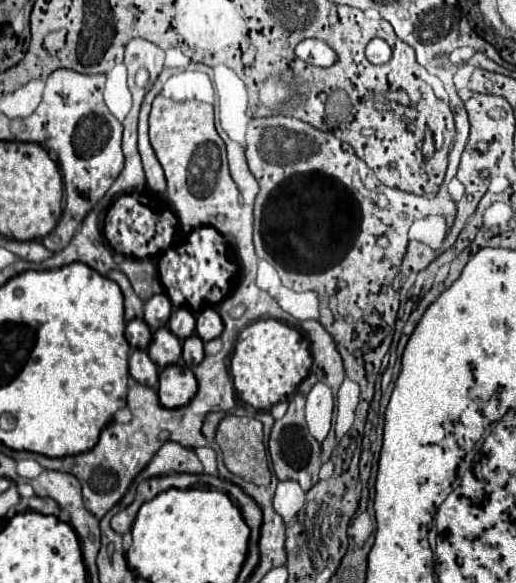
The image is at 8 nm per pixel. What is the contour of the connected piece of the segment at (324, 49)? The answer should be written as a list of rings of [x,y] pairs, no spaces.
[[[315,38],[299,42],[297,48],[295,48],[295,54],[301,60],[305,60],[307,64],[321,66],[321,68],[329,68],[337,60],[335,50],[331,46],[327,46],[323,40],[315,40]]]

